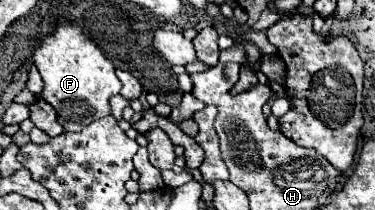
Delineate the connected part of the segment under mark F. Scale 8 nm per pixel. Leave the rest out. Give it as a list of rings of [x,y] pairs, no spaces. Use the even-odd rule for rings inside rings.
[[[63,20],[35,52],[35,66],[45,82],[41,96],[55,108],[57,120],[65,132],[77,132],[91,120],[111,114],[109,100],[119,94],[121,82],[115,74],[113,62],[103,56],[81,28]]]

